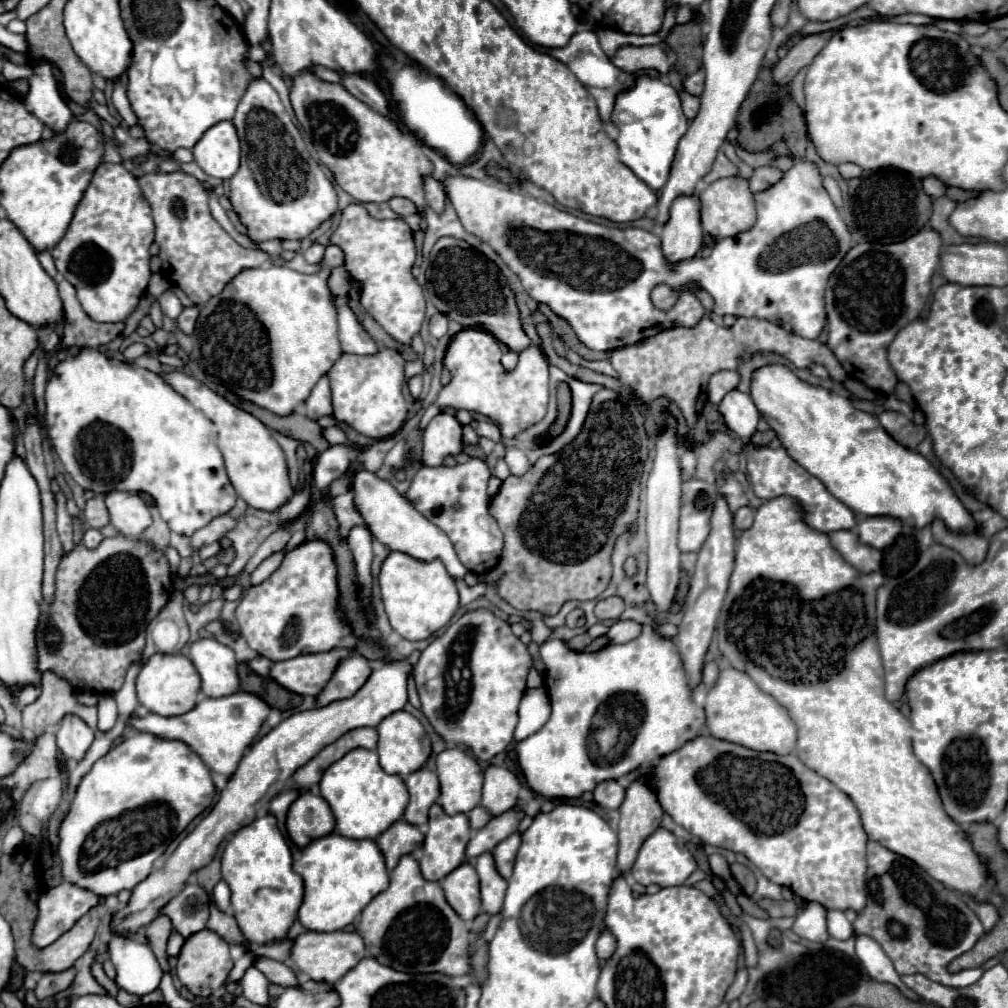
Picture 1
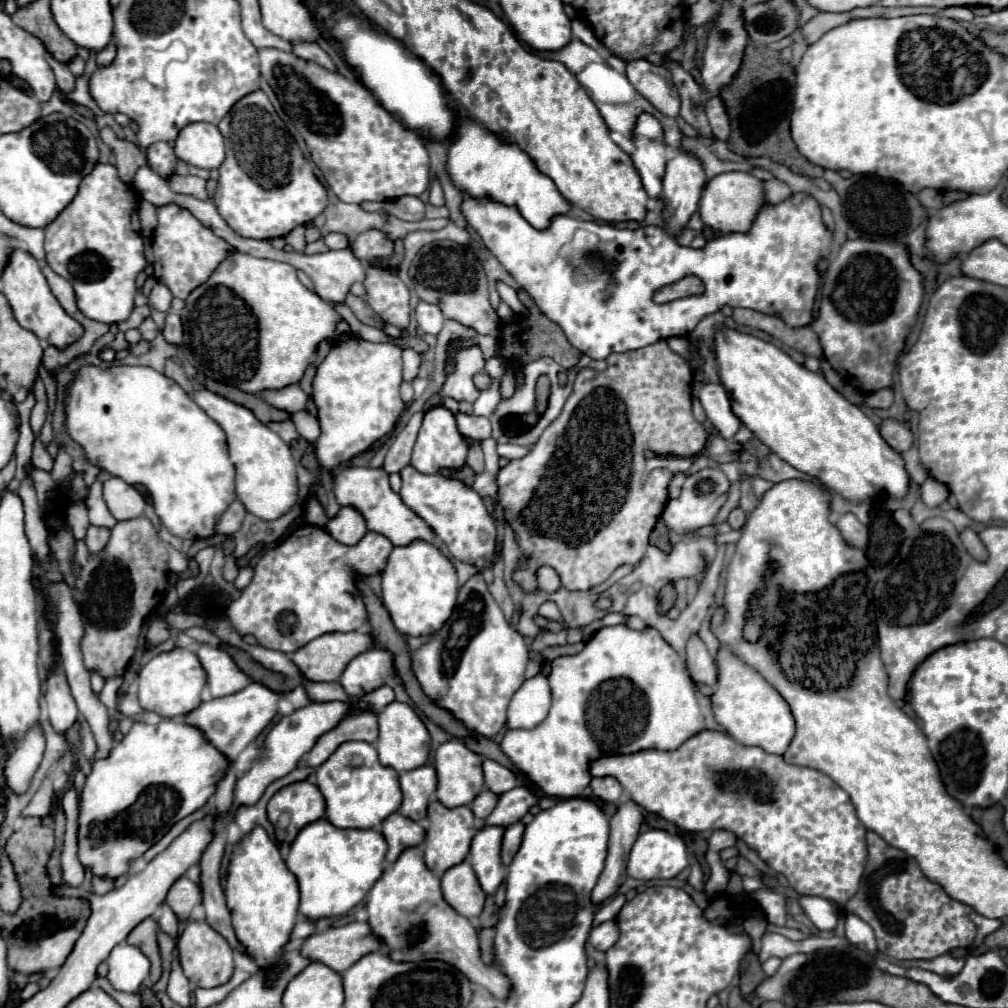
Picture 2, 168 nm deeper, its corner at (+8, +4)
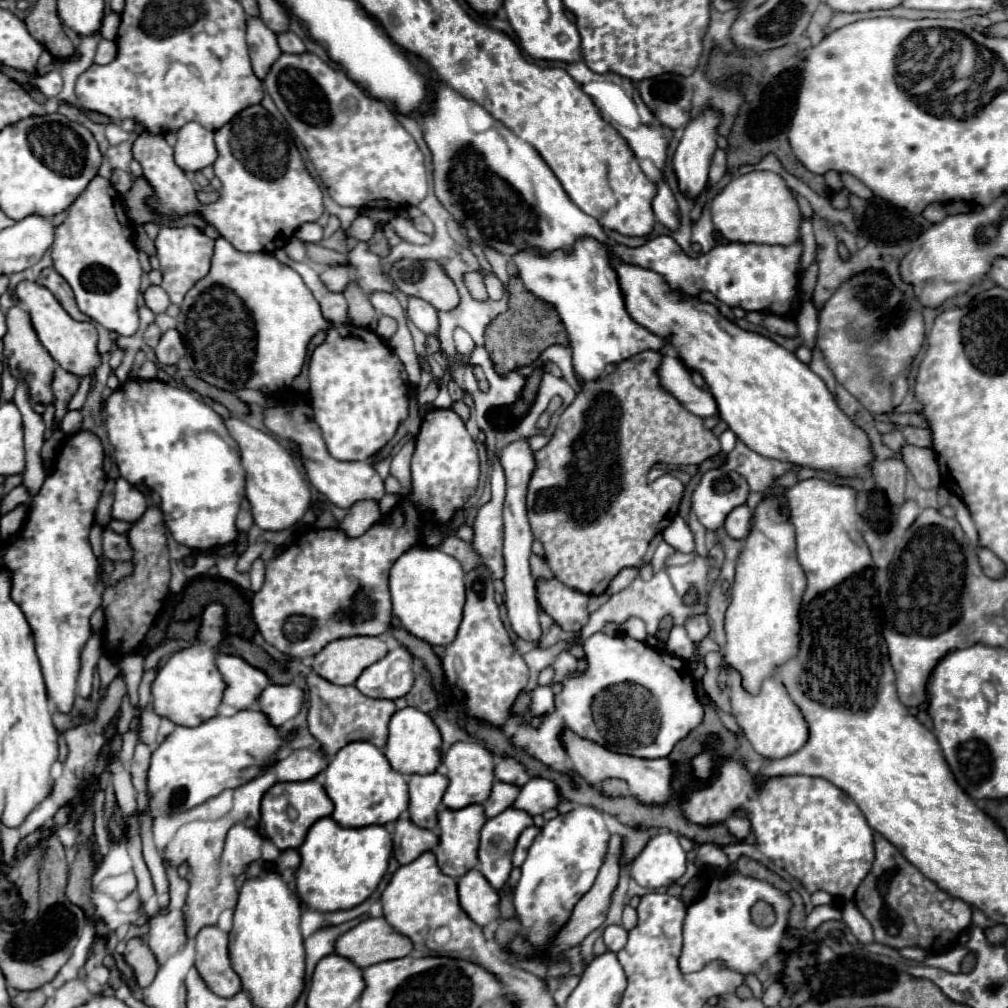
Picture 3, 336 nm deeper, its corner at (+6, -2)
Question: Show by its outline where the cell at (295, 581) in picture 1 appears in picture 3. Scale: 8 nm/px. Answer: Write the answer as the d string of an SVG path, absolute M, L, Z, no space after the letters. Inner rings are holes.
M432 409L424 417L420 433L416 435L416 449L412 455L412 491L406 497L400 497L398 505L388 513L386 519L374 523L360 537L348 537L342 529L314 529L286 547L266 565L266 581L252 597L252 615L264 639L286 655L306 659L314 657L336 639L390 633L394 617L388 589L390 567L402 553L422 543L424 525L434 525L442 533L448 533L448 521L468 501L468 497L476 493L478 479L478 447L466 431L466 423L452 409Z

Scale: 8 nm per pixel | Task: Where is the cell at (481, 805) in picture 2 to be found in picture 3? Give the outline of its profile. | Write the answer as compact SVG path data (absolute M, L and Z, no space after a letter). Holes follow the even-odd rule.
M496 781L492 795L484 801L484 809L486 809L486 817L496 817L502 811L506 811L518 797L520 787L518 785L506 785L504 781Z

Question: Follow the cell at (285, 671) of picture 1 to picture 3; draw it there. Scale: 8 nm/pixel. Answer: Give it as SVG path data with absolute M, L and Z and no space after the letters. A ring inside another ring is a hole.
M382 637L338 639L312 659L312 671L334 685L354 685L360 673L386 653L388 647Z

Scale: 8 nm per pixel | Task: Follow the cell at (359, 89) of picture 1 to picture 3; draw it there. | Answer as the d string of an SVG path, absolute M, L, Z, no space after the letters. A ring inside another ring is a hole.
M292 31L278 33L276 37L278 37L278 45L280 45L280 49L282 49L284 53L304 53L304 51L306 51L306 47L304 47L304 43L300 41L300 37L298 37L296 33L292 33Z

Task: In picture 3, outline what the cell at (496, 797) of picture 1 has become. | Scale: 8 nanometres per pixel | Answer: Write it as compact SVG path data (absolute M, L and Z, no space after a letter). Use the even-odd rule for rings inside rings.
M502 757L502 759L496 763L496 779L522 787L522 785L526 785L526 781L530 779L530 775L528 775L526 767L524 767L522 763L518 763L516 759L512 759L512 757Z

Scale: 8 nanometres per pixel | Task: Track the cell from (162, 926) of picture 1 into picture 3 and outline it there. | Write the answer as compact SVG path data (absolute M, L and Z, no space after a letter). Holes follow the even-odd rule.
M134 937L126 943L126 949L124 949L124 959L126 963L132 967L134 971L134 977L138 981L138 985L144 989L148 987L154 977L156 977L156 971L158 971L158 963L154 961L154 955L150 953L150 949L142 943L140 937Z

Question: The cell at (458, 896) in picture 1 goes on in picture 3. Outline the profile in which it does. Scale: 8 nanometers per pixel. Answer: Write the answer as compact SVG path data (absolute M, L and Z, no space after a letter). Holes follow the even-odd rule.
M472 869L464 877L460 877L458 895L464 911L480 927L486 927L488 923L500 919L498 891L486 881L486 877L478 869Z

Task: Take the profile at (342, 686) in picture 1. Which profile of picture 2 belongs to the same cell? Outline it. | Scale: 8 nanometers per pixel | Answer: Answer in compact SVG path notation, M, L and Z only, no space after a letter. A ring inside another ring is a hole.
M372 647L346 665L338 683L350 697L356 697L364 691L372 691L372 687L380 687L380 683L386 683L388 675L394 675L390 651Z

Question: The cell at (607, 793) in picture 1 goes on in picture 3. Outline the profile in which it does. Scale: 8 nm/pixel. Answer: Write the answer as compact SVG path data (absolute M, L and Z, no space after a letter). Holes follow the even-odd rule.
M606 779L600 785L602 793L610 795L610 797L618 797L618 795L628 795L628 783L622 779Z

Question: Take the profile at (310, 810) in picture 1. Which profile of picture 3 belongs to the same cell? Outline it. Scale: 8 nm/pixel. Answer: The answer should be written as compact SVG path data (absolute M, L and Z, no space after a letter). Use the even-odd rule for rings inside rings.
M294 781L294 783L276 783L274 787L270 787L266 791L266 795L262 797L262 827L264 827L264 835L280 849L298 849L308 833L308 829L322 817L332 815L334 805L330 801L330 797L326 795L324 787L316 781ZM288 809L296 809L298 811L298 819L290 821L288 817Z

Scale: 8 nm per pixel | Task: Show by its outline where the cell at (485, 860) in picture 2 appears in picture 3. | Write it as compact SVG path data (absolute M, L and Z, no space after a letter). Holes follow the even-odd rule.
M508 807L484 823L478 867L494 889L502 889L502 885L508 881L516 841L520 833L530 825L534 825L532 815L514 807Z

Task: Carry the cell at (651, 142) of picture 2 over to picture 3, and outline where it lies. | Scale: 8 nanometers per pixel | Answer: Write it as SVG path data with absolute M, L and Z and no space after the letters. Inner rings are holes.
M666 181L658 183L658 193L654 197L654 215L656 219L666 227L666 229L678 229L680 225L680 211L678 211L678 203L674 199L674 193L670 191L670 187L666 185Z

